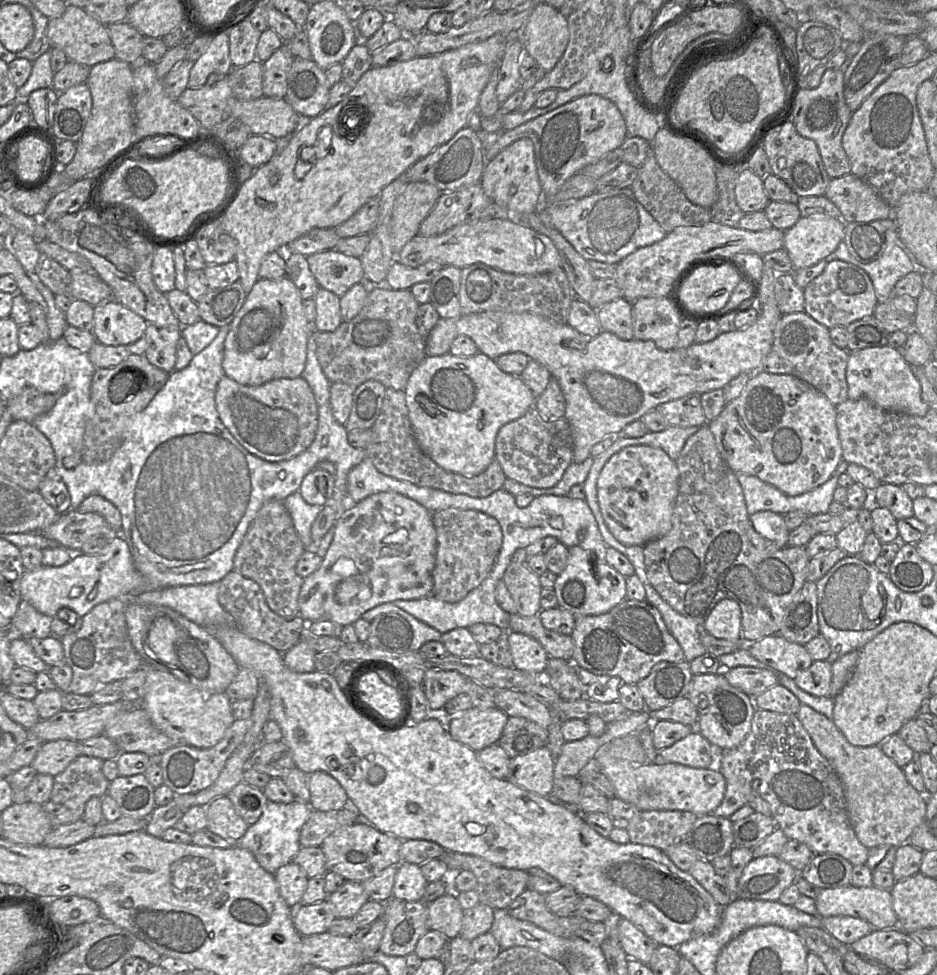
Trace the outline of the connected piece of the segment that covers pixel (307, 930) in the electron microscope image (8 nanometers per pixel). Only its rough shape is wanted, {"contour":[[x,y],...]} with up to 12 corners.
{"contour":[[327,900],[293,909],[301,936],[327,932],[335,909]]}

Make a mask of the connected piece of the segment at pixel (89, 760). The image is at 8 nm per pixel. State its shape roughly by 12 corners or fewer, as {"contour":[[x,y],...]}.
{"contour":[[80,755],[54,776],[50,801],[74,822],[107,794],[104,760]]}

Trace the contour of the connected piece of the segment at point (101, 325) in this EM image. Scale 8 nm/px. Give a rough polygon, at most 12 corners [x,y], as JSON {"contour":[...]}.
{"contour":[[118,301],[94,307],[96,342],[128,346],[148,323]]}

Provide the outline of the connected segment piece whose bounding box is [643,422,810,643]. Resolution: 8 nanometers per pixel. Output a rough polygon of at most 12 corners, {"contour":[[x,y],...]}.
{"contour":[[708,422],[676,460],[672,528],[648,579],[702,626],[722,599],[741,639],[778,633],[805,547],[761,551]]}

